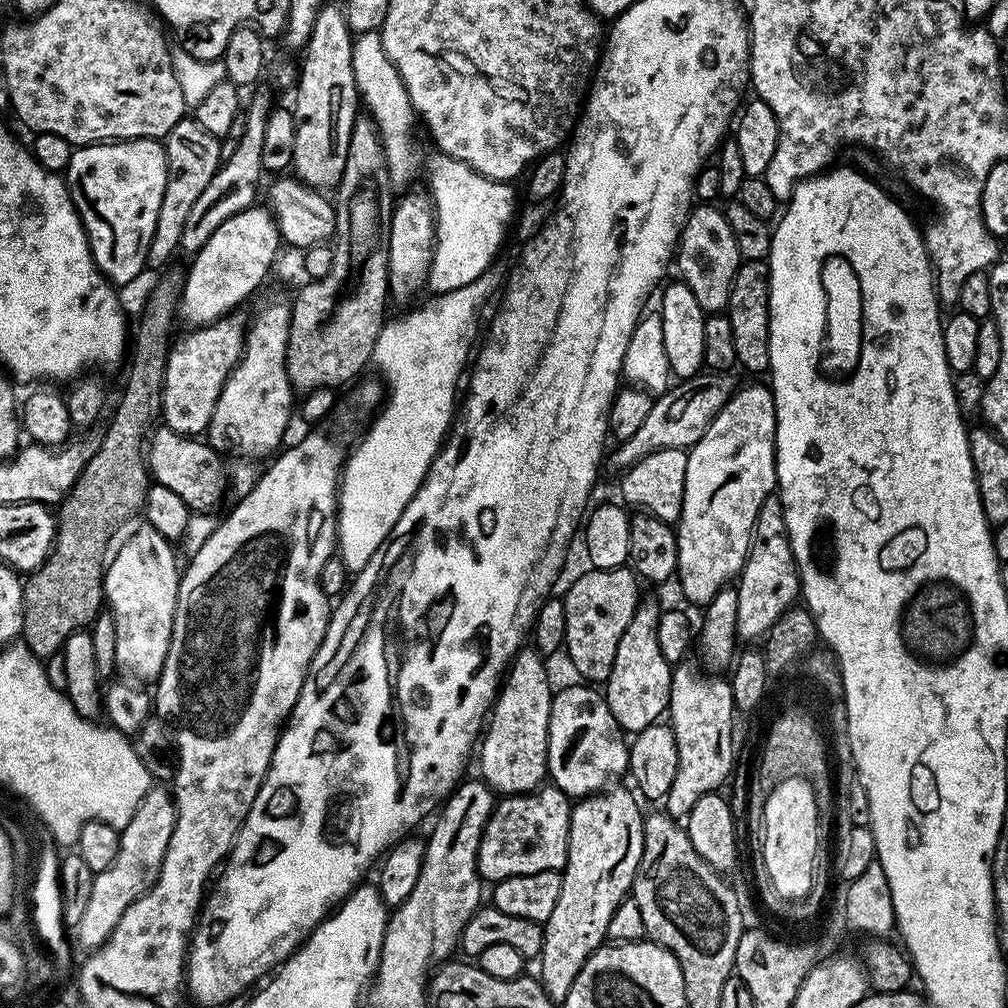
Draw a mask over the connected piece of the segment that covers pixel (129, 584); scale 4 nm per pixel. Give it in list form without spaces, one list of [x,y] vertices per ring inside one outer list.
[[[141,526],[117,552],[115,549],[104,569],[104,599],[114,618],[116,663],[140,682],[159,677],[170,650],[182,575],[172,548],[175,547],[158,530]]]

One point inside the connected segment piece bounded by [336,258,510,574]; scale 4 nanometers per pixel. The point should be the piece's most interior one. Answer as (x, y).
(422, 354)

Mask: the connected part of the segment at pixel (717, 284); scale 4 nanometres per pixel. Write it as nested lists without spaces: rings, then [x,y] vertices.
[[[708,202],[693,207],[688,213],[684,229],[680,231],[674,264],[675,267],[680,267],[679,279],[686,286],[690,286],[694,298],[698,298],[698,306],[702,306],[705,314],[720,314],[727,309],[730,290],[734,286],[734,278],[741,263],[738,242],[734,242],[734,230],[730,230],[727,215]]]

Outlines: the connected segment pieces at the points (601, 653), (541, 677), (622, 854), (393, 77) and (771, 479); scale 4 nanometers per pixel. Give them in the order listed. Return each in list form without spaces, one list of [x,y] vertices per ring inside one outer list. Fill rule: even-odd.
[[[631,567],[592,568],[587,570],[562,596],[566,610],[566,638],[563,651],[581,681],[592,686],[607,685],[610,670],[614,670],[614,654],[618,654],[618,642],[630,626],[636,609],[642,603],[641,581]]]
[[[535,650],[517,652],[490,709],[490,719],[478,744],[479,775],[497,793],[518,796],[534,792],[548,776],[548,719],[554,688],[548,685],[544,664],[545,657]]]
[[[609,786],[593,796],[577,799],[572,804],[568,861],[560,878],[562,890],[558,906],[554,906],[554,914],[550,914],[550,918],[543,925],[544,941],[538,957],[538,979],[549,996],[557,1002],[563,1002],[566,994],[570,994],[570,986],[574,986],[574,978],[578,978],[578,970],[582,970],[590,954],[598,951],[608,940],[610,918],[614,918],[614,910],[618,910],[621,902],[631,893],[638,862],[642,858],[646,816],[645,813],[640,813],[641,801],[631,791],[628,793],[626,789],[616,787]]]
[[[379,31],[361,32],[352,42],[352,65],[354,82],[359,99],[366,107],[367,115],[376,123],[376,131],[384,147],[384,157],[388,163],[388,173],[393,185],[408,184],[412,175],[420,168],[420,156],[416,153],[416,140],[412,137],[412,127],[418,124],[418,116],[410,102],[410,94],[394,66],[386,60],[386,50],[382,46]]]
[[[748,384],[722,406],[700,441],[687,449],[686,490],[682,514],[675,525],[678,542],[678,581],[684,596],[692,604],[707,606],[723,588],[739,577],[752,547],[752,530],[758,510],[776,488],[776,407],[771,387]]]

